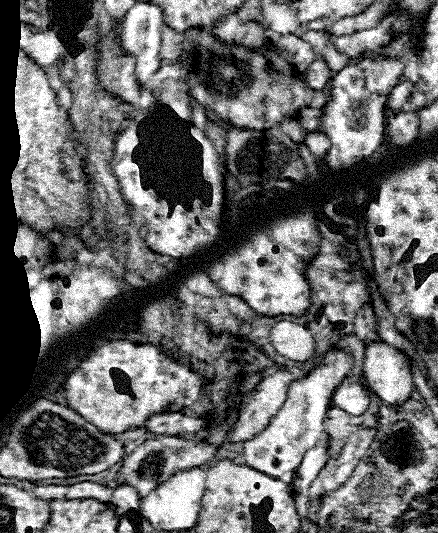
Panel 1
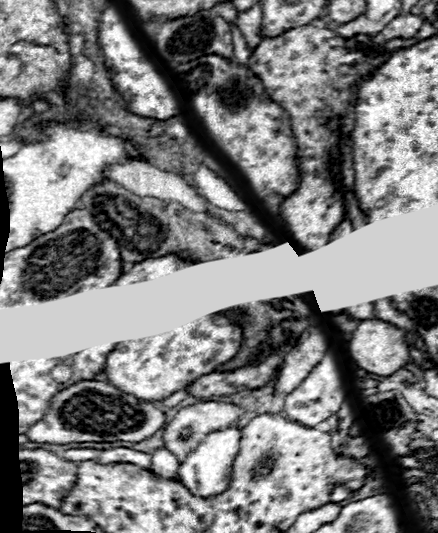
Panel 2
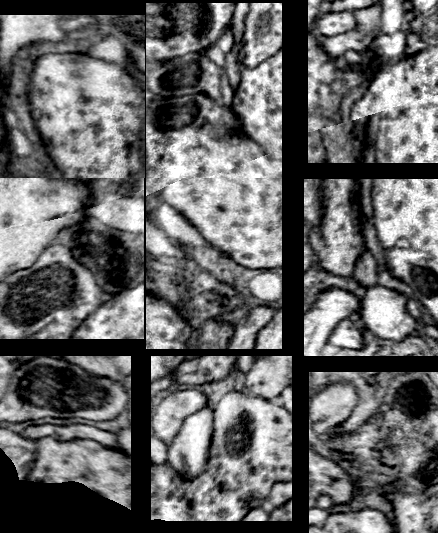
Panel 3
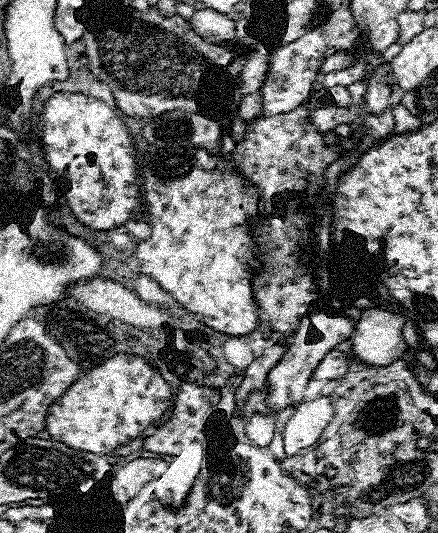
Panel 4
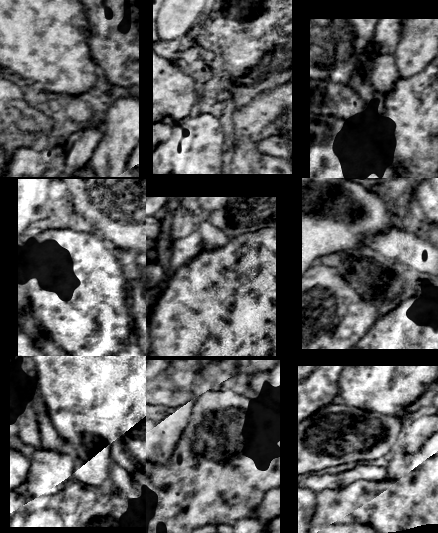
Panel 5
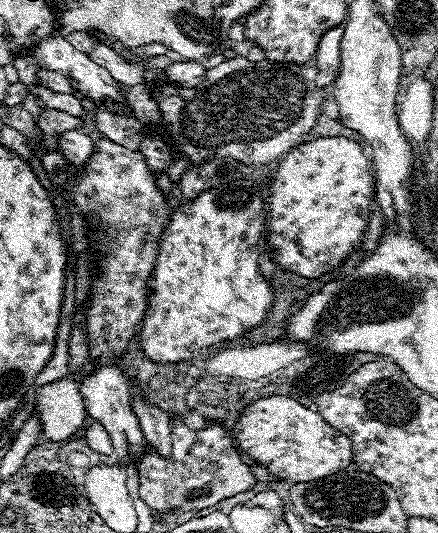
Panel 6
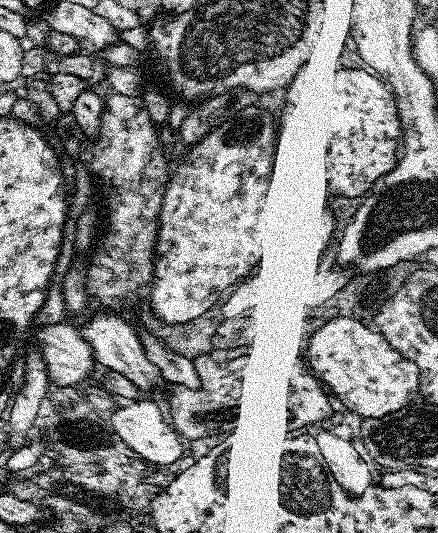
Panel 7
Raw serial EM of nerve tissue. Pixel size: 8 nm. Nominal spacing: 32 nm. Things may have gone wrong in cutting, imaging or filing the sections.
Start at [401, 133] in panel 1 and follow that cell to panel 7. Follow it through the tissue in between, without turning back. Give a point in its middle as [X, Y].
[64, 89]

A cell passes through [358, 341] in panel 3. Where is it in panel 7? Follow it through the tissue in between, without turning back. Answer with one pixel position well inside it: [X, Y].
[118, 385]

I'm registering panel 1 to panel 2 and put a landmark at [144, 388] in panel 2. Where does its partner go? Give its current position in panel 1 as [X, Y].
[110, 418]

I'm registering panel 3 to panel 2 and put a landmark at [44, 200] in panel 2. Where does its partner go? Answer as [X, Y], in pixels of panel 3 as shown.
[19, 238]

